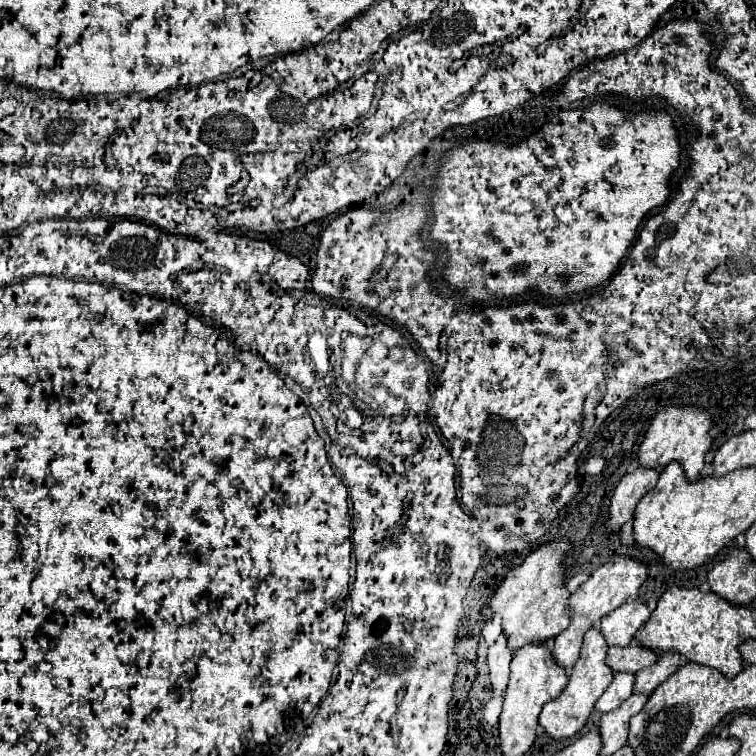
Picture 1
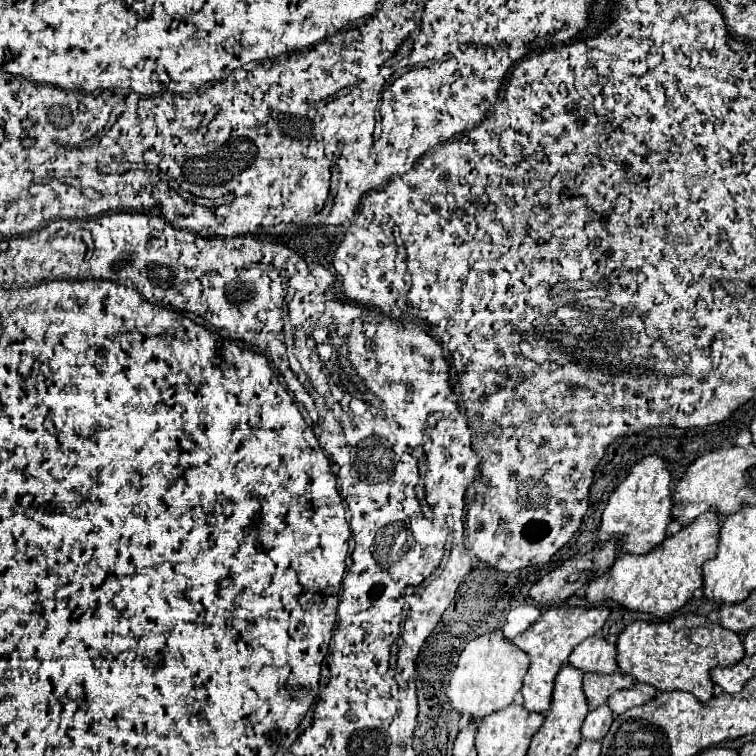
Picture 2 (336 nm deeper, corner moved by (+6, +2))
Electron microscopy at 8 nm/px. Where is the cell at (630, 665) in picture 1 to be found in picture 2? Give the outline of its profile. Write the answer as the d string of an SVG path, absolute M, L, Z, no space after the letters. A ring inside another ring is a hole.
M588 672L584 676L584 694L588 698L588 706L596 708L604 702L608 702L608 698L622 688L630 688L634 686L634 678L632 676L622 676L622 672L612 672L606 676L598 676L598 672Z

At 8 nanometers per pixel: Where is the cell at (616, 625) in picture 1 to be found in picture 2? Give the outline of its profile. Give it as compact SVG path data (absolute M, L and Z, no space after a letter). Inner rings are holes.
M594 634L582 640L570 654L568 662L584 672L602 672L610 674L616 672L616 646L608 642L606 636Z

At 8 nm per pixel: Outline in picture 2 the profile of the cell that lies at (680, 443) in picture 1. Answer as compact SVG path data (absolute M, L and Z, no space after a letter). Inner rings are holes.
M650 454L640 458L620 482L620 486L608 498L602 514L602 526L598 542L616 534L622 548L632 554L646 554L666 538L666 528L672 522L672 472L668 470L668 460L660 454Z

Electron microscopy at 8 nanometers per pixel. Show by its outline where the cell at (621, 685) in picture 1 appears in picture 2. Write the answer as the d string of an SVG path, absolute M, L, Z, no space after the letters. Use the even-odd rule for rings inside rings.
M600 704L592 712L588 712L588 716L586 716L584 724L582 724L582 738L586 738L586 740L602 740L606 736L606 732L610 730L612 716L614 714L610 712L608 704Z

